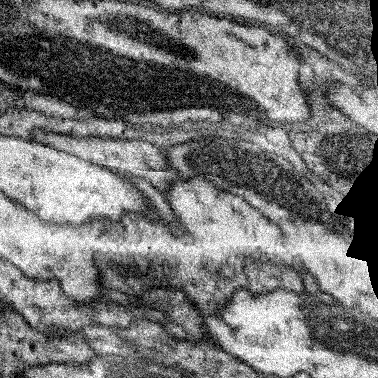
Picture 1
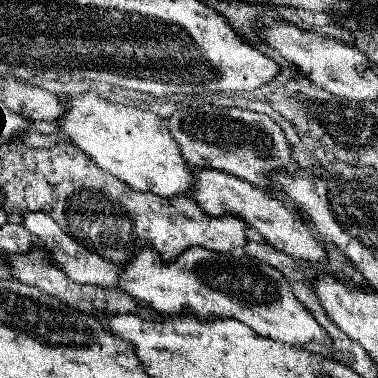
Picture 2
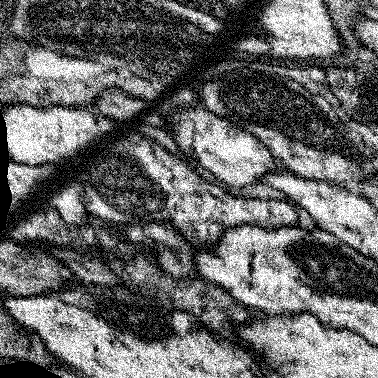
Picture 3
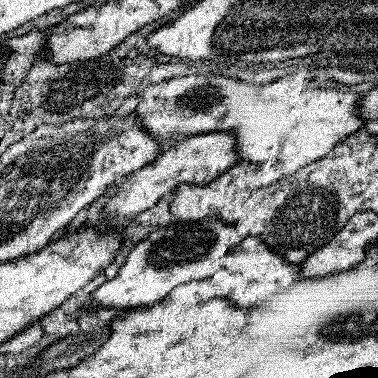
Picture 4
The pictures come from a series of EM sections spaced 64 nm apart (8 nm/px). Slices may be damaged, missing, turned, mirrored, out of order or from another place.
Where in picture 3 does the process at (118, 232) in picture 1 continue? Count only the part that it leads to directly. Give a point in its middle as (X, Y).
(137, 180)

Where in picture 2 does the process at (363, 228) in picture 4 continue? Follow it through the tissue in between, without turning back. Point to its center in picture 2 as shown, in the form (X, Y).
(83, 267)

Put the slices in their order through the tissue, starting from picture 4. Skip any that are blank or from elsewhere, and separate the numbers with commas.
4, 2, 3, 1

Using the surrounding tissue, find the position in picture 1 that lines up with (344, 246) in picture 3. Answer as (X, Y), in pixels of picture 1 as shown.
(335, 303)

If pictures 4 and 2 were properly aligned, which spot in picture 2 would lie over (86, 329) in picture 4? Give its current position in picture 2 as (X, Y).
(319, 362)

